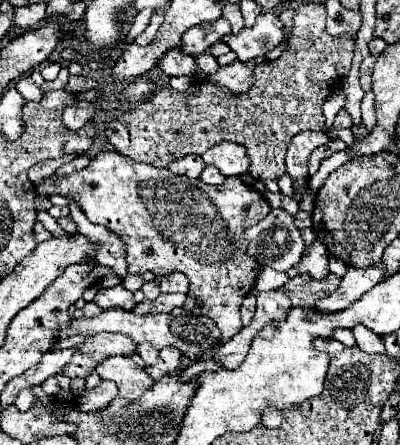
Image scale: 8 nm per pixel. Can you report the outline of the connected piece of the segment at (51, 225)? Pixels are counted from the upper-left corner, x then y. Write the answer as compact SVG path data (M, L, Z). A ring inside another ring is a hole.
M38 212L38 222L40 222L52 236L70 236L70 234L66 234L66 232L58 226L58 222L56 222L48 212Z

